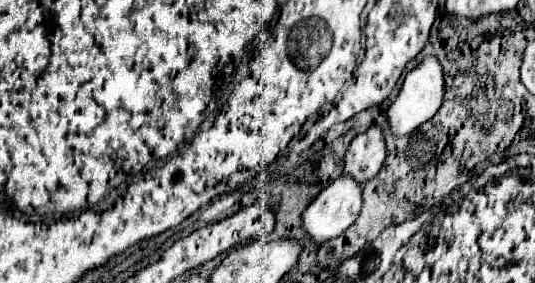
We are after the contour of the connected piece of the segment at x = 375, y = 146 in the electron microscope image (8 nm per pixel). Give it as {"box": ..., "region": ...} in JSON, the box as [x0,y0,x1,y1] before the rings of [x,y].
{"box":[343,125,385,185],"region":[[[373,125],[369,131],[357,135],[347,153],[345,153],[345,167],[343,175],[353,177],[359,185],[373,179],[385,159],[385,143],[383,143],[383,129]]]}

